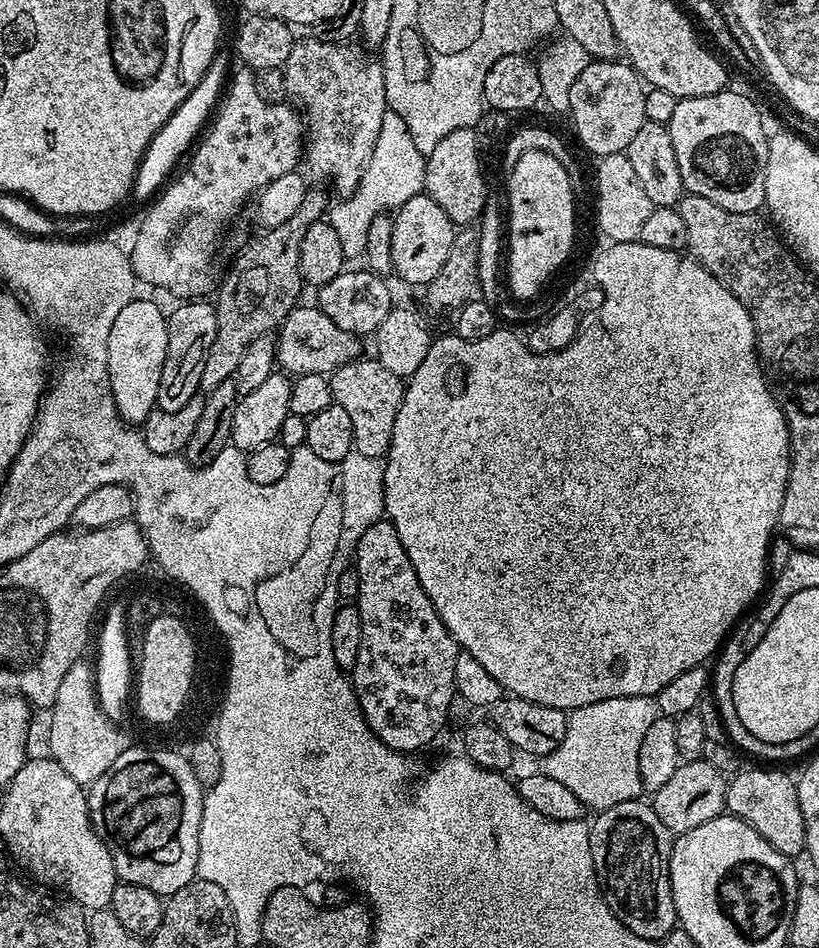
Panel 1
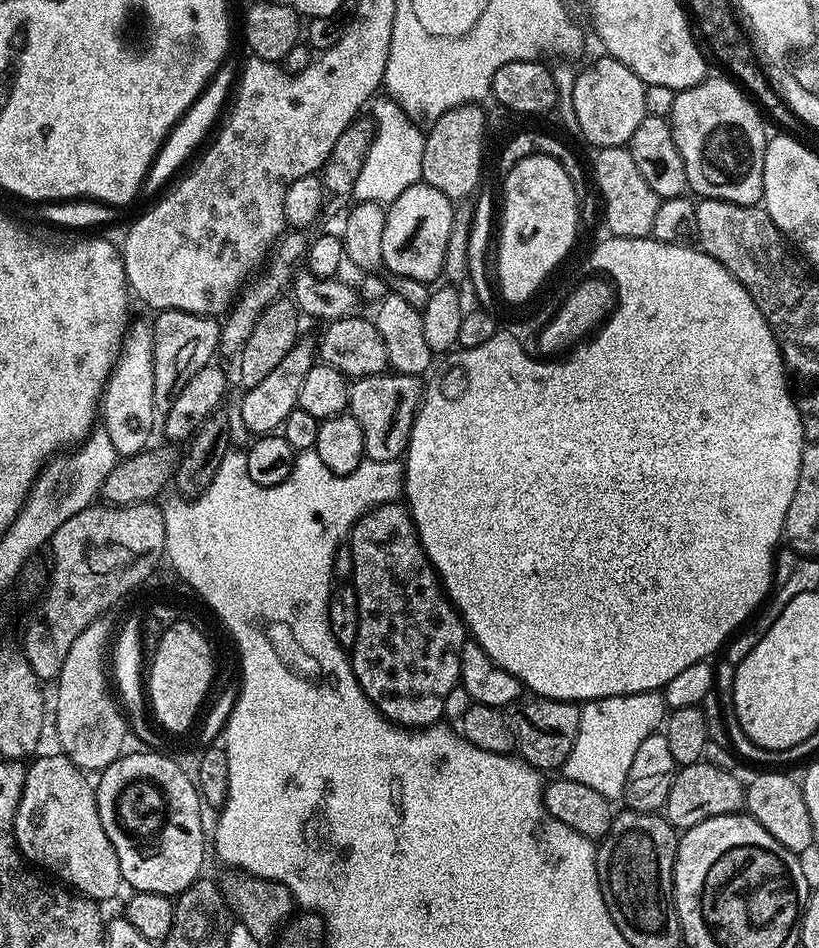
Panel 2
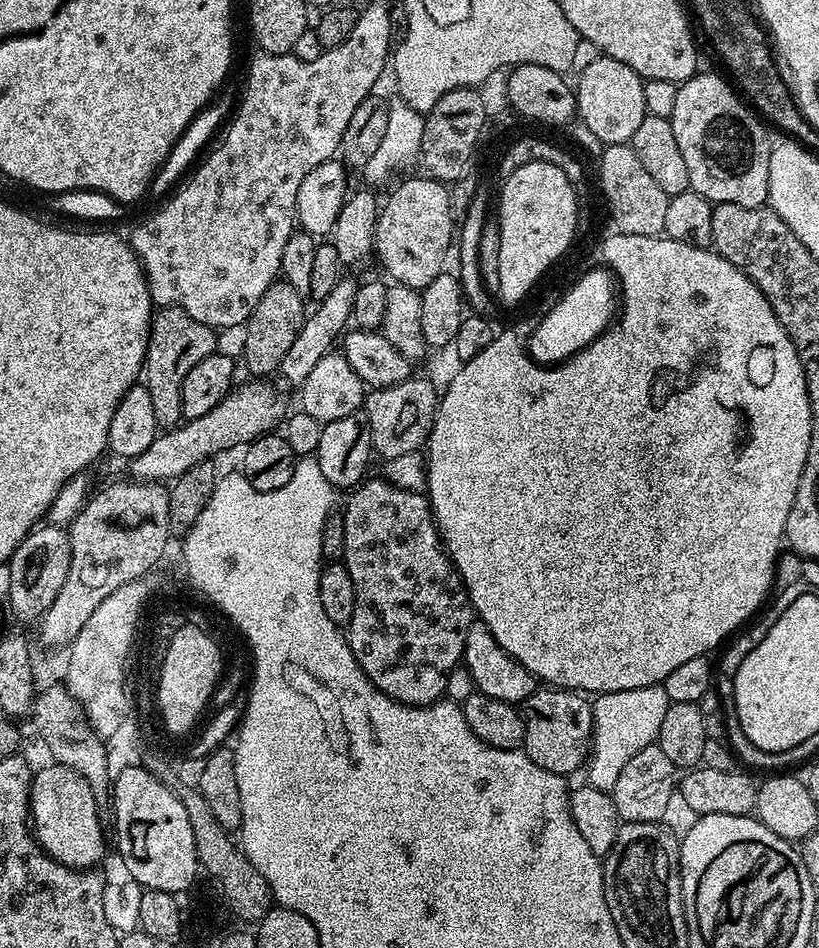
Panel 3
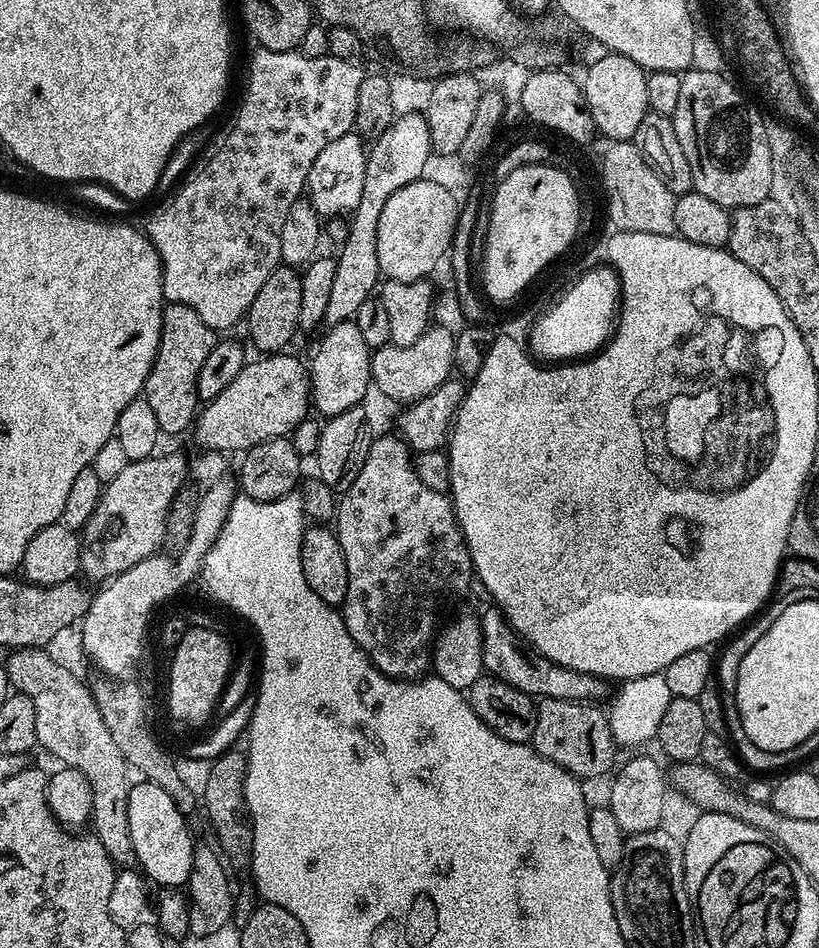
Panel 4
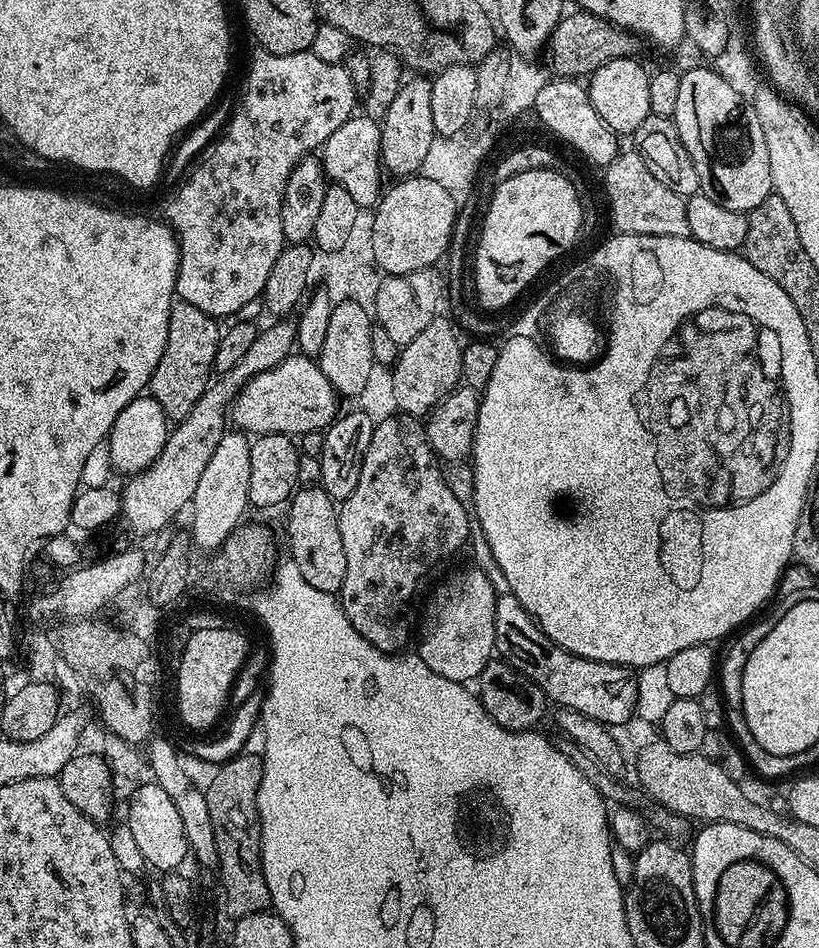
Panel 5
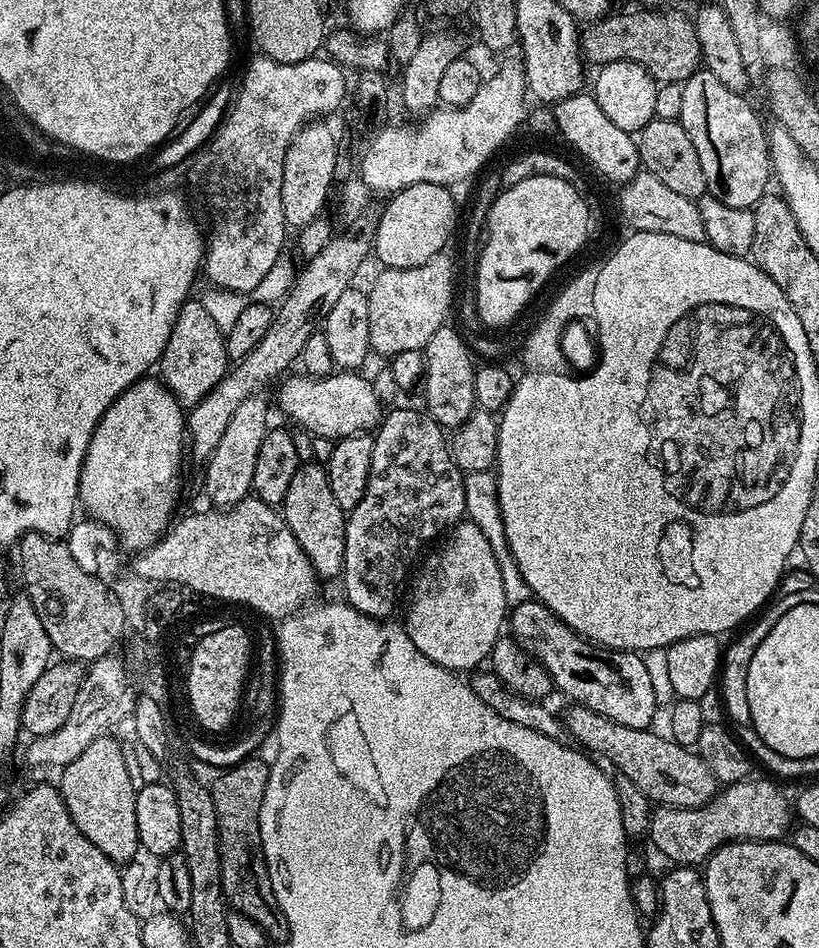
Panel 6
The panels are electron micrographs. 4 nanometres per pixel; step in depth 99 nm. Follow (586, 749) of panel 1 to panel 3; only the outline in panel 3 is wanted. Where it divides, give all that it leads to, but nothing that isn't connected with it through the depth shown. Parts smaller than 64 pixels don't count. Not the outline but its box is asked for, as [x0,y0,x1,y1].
[586,684,669,790]

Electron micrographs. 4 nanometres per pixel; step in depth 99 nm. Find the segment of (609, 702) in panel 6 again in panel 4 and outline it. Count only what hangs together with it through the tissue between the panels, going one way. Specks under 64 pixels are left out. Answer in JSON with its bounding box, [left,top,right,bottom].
[479,606,605,702]

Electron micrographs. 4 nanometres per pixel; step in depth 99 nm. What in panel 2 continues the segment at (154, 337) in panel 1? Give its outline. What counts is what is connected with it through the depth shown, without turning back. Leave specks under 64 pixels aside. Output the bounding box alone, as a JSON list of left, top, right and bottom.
[102,319,158,457]

